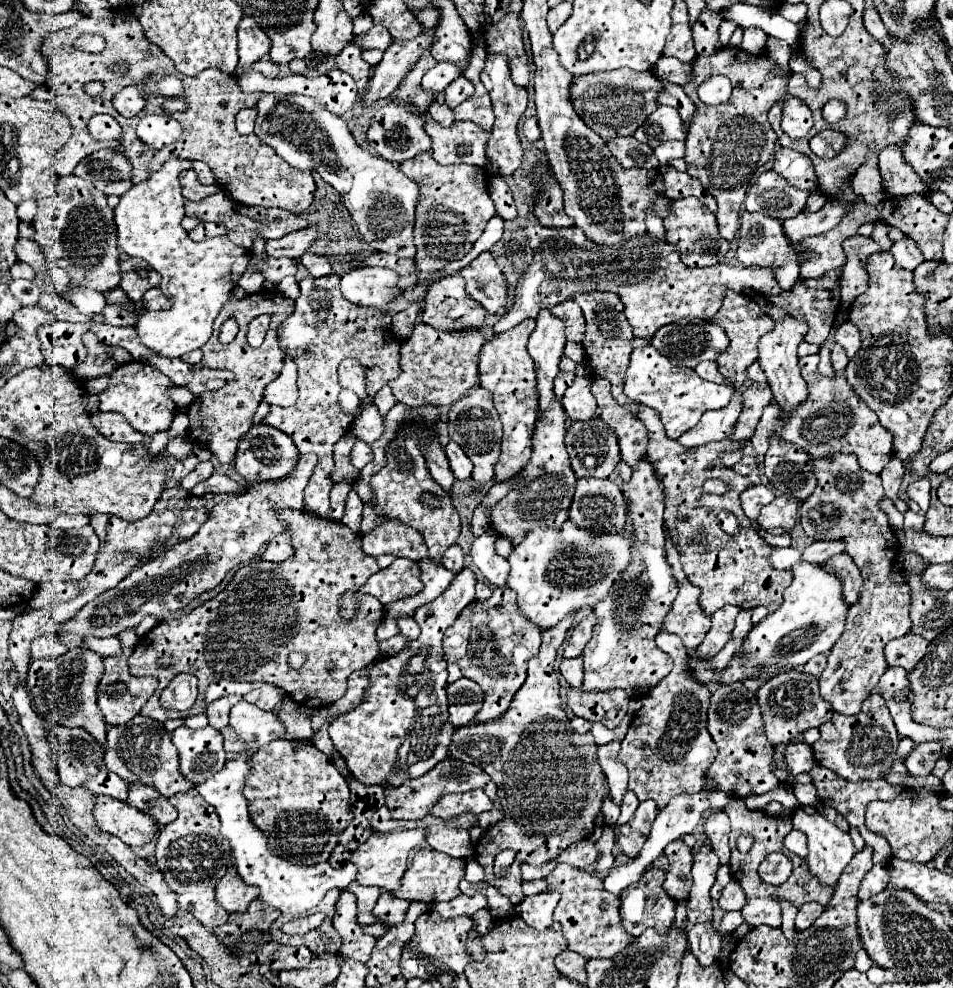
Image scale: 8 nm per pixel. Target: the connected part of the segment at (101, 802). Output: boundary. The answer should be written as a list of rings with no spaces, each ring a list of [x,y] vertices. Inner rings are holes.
[[[105,795],[97,797],[93,815],[103,831],[119,837],[129,847],[147,845],[159,833],[157,823],[151,815]]]

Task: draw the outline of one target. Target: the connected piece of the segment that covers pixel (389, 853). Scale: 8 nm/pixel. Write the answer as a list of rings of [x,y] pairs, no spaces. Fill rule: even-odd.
[[[405,829],[397,833],[373,833],[363,845],[359,845],[353,851],[353,863],[357,865],[359,885],[375,885],[383,891],[397,889],[407,869],[409,851],[421,841],[425,841],[425,829]]]

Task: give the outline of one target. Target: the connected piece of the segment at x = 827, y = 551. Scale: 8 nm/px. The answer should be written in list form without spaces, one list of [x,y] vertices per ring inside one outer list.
[[[813,541],[803,551],[803,561],[827,561],[837,553],[845,553],[843,541]]]

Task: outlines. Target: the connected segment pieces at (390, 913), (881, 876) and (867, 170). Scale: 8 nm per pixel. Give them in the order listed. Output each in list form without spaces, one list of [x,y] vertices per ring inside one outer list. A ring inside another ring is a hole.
[[[383,893],[375,905],[375,917],[389,925],[399,925],[405,919],[405,913],[409,909],[409,901],[397,899],[391,893]]]
[[[873,865],[871,871],[865,875],[865,879],[861,881],[859,899],[869,899],[869,897],[881,893],[887,887],[885,881],[889,881],[889,877],[885,877],[885,867],[883,865]]]
[[[871,155],[867,163],[859,169],[857,175],[853,175],[853,189],[869,203],[869,205],[879,205],[881,201],[887,199],[887,193],[883,191],[881,185],[881,175],[877,167],[877,157]]]

